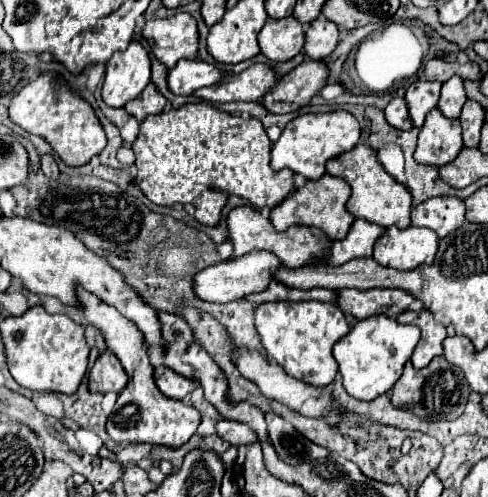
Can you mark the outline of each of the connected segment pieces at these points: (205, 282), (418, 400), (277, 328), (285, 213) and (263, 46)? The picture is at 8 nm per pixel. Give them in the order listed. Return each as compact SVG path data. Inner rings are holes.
M254 250L242 258L236 260L226 260L220 264L214 264L202 272L198 272L198 276L194 276L194 292L196 296L200 296L202 300L208 302L232 302L238 298L244 298L252 292L262 292L270 286L270 282L274 280L274 272L284 268L282 262L270 254L270 252L262 252L262 250Z
M438 356L426 368L420 368L420 370L414 368L412 362L408 362L404 366L404 374L400 376L400 380L392 386L392 390L388 394L396 408L408 410L408 412L420 416L422 420L428 420L428 422L456 420L458 416L462 416L462 412L466 408L466 402L470 396L470 386L460 368L454 368L454 364L450 364L444 356Z
M264 302L256 306L256 330L268 352L268 358L280 364L290 376L312 384L328 386L338 372L332 346L350 328L338 304L324 302Z
M324 174L318 180L306 180L306 184L298 190L294 190L284 202L270 208L270 222L278 230L286 230L292 224L302 226L314 226L320 228L330 240L342 240L346 238L354 218L350 212L346 212L346 200L350 196L350 186L342 178L334 178L330 174Z
M294 16L268 20L258 34L258 44L260 52L272 62L290 60L304 48L304 26Z

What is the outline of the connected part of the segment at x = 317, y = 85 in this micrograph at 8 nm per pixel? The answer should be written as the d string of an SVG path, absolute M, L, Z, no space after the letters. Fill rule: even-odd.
M304 60L292 72L280 78L276 88L272 88L264 96L262 104L274 114L294 112L306 106L312 100L312 96L316 96L322 90L322 86L328 80L328 74L330 70L324 62Z

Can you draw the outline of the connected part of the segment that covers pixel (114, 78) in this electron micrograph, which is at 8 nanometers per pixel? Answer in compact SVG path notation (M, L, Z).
M132 40L126 50L114 52L106 66L102 98L112 108L122 108L128 100L140 96L150 82L150 56L148 50Z

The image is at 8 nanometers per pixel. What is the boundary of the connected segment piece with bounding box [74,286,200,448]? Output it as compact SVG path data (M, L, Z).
M82 286L76 288L76 296L82 308L78 306L74 310L82 314L90 326L102 332L108 350L112 350L118 356L118 360L122 362L130 378L128 386L118 394L118 402L112 414L108 416L108 422L106 422L108 436L114 442L148 442L148 444L160 444L160 446L172 446L172 448L178 448L184 442L188 442L200 424L200 412L194 406L182 400L168 398L158 390L154 382L154 368L148 358L148 348L136 324L120 316L112 306L104 304L98 296L92 296Z

